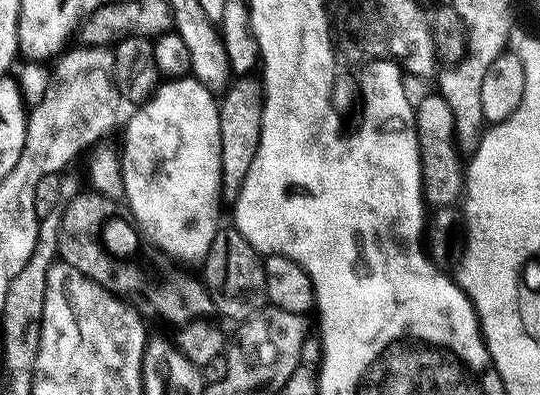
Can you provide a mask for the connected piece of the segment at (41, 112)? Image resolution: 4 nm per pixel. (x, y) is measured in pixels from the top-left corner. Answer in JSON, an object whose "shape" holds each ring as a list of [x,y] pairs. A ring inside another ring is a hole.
{"shape":[[[95,48],[78,49],[68,49],[60,55],[44,97],[28,113],[25,146],[22,150],[24,154],[31,154],[27,170],[43,170],[45,175],[62,173],[65,170],[63,168],[81,150],[96,145],[117,120],[121,99],[114,79],[106,68],[108,55],[103,55],[106,53],[100,53]],[[87,62],[91,62],[91,70],[87,70]]]}

